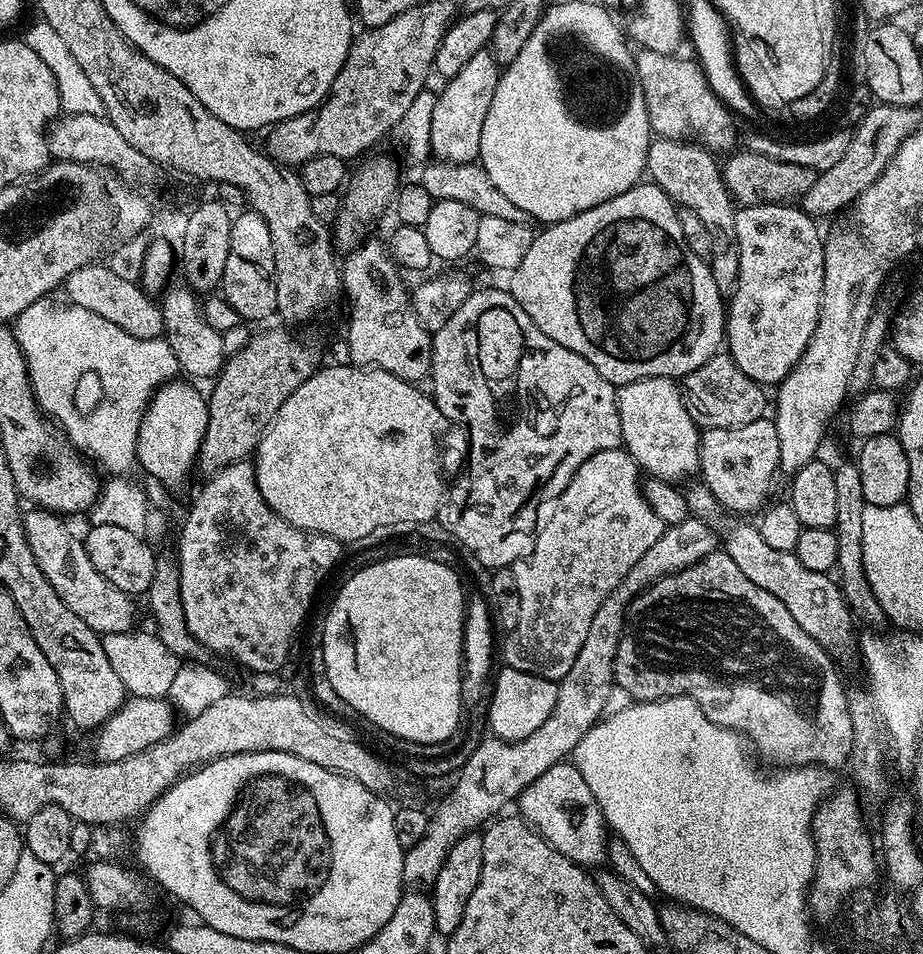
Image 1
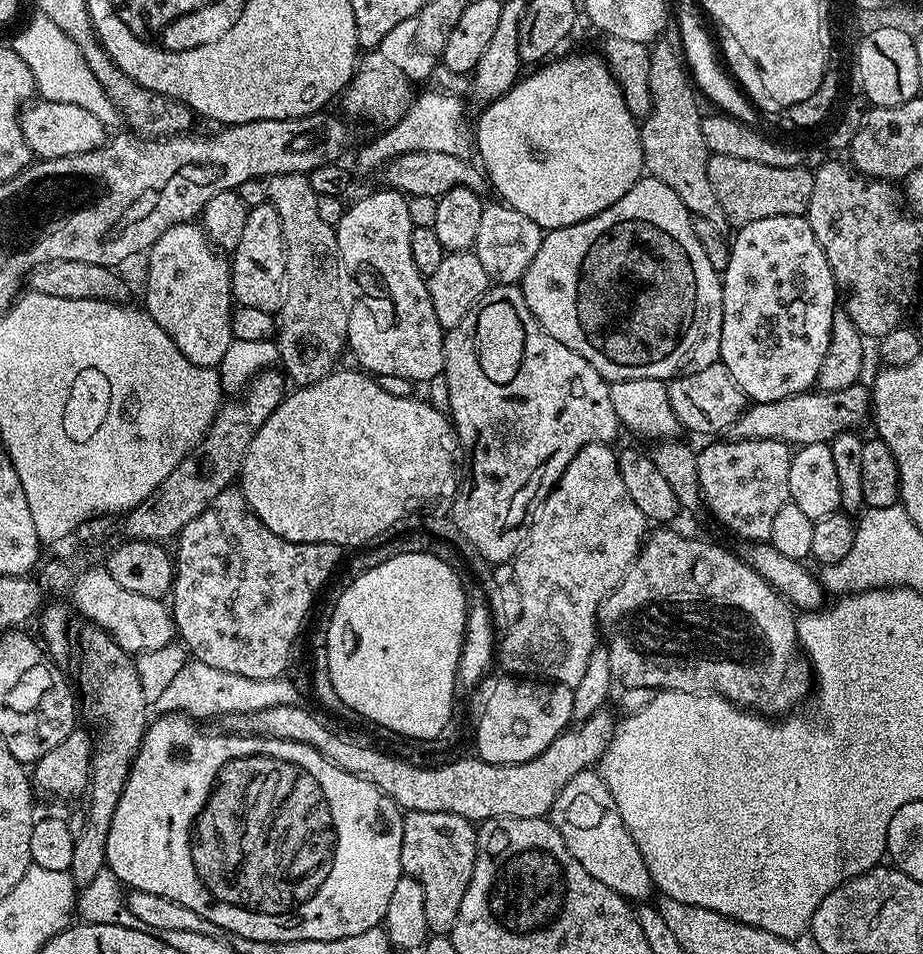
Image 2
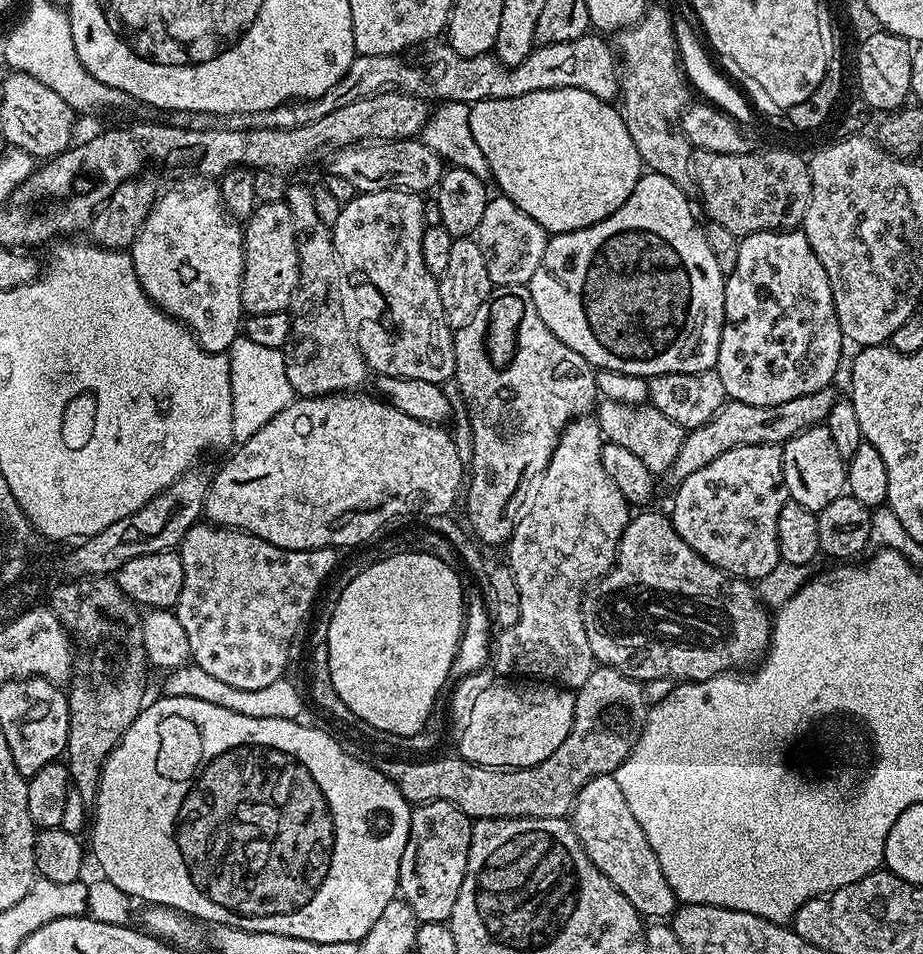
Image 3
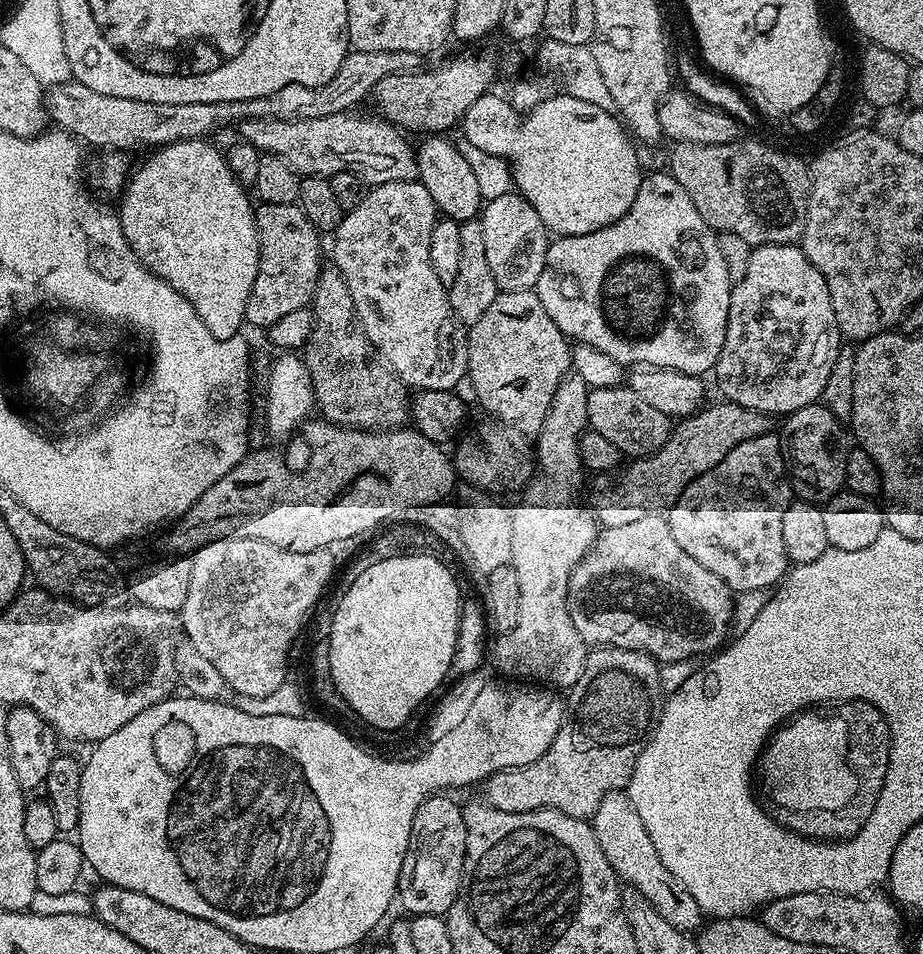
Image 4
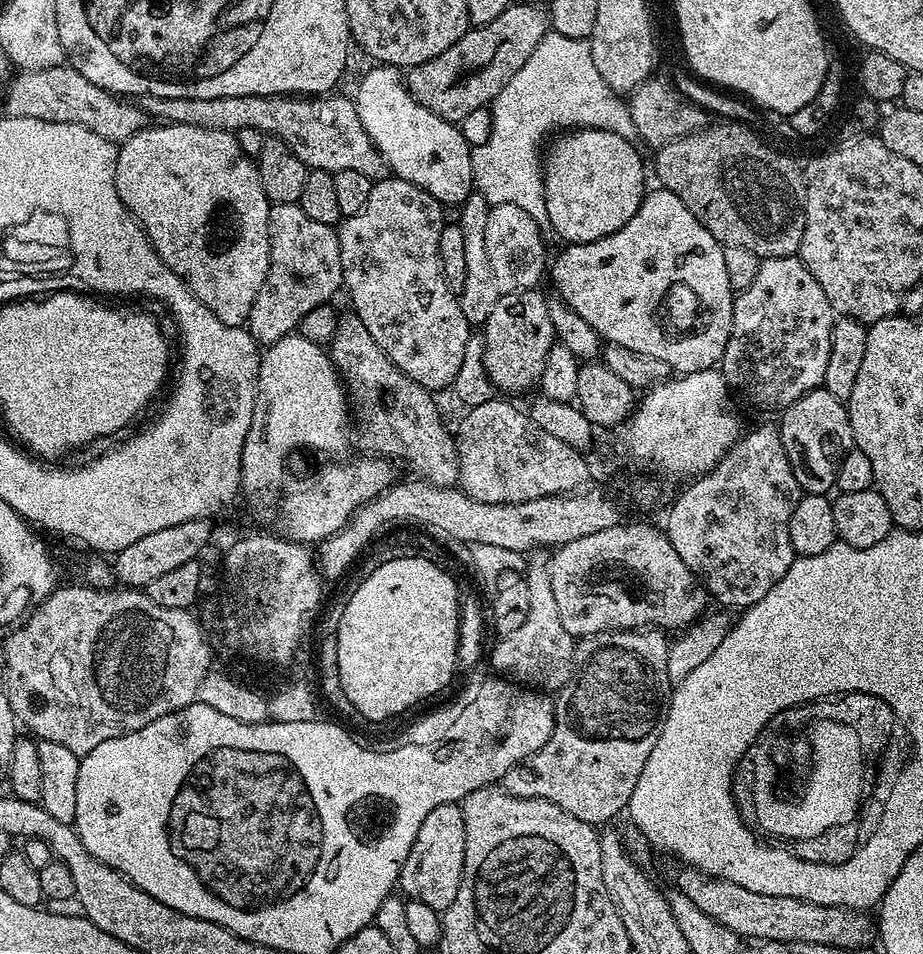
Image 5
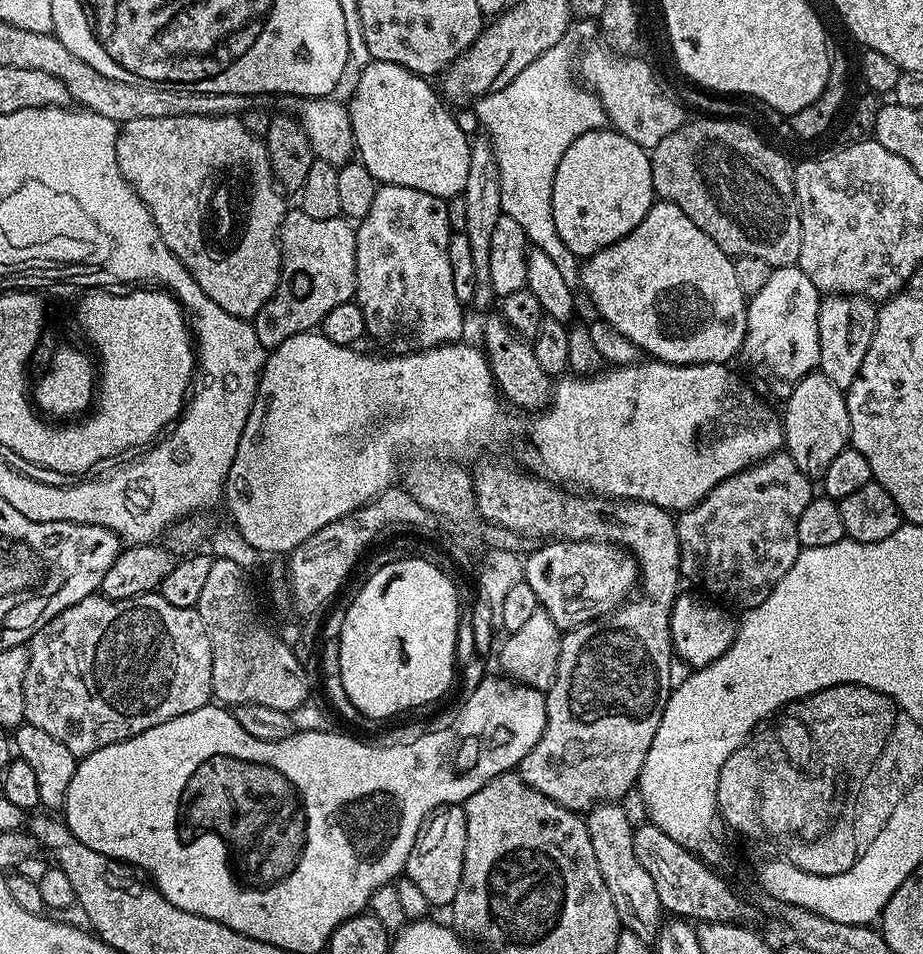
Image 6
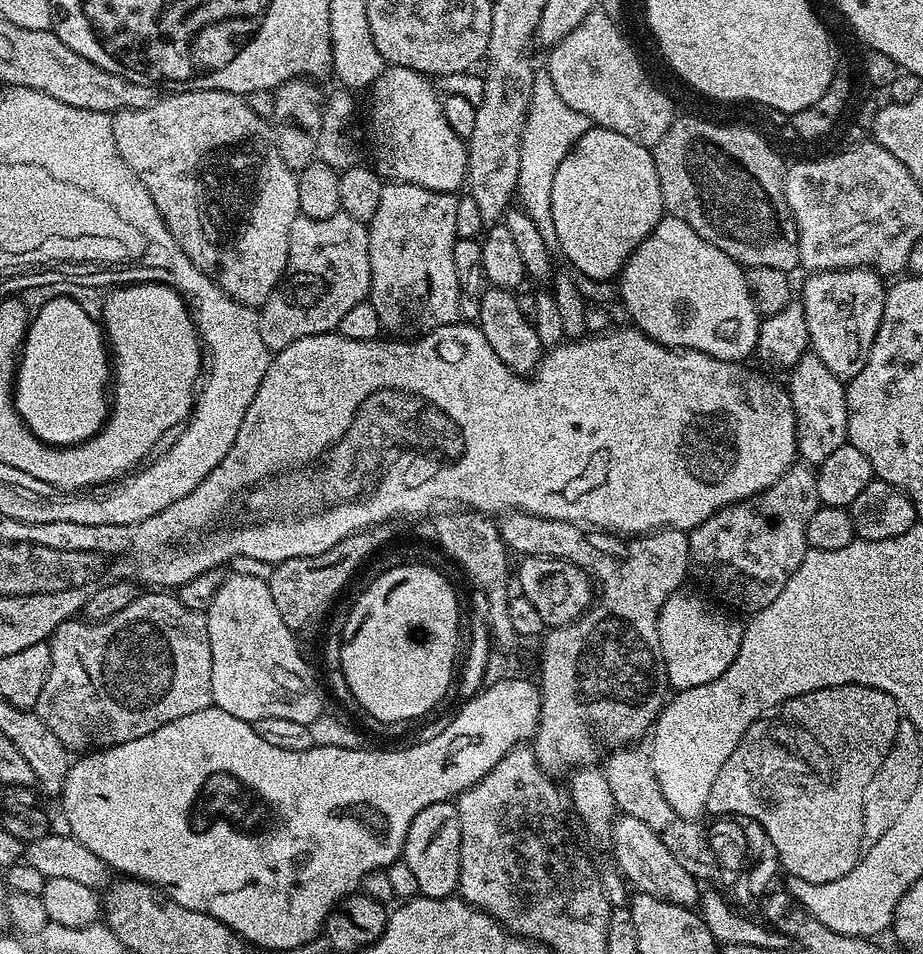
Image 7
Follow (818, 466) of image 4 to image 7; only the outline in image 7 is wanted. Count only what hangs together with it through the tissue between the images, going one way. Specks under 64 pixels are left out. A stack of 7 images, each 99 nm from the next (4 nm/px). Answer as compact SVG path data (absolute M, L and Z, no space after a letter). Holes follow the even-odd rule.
M806 354L790 370L792 376L786 380L786 387L796 419L796 450L799 459L808 466L818 466L846 443L848 438L848 407L846 406L845 381L834 378L822 358Z

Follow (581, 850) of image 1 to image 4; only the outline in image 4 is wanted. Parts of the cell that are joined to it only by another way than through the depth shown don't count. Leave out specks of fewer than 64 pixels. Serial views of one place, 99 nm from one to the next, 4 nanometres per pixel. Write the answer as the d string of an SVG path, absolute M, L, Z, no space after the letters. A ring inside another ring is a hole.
M627 791L606 794L590 823L598 838L598 846L602 846L602 854L606 854L606 862L610 862L617 877L627 887L638 890L638 894L642 894L642 898L646 898L646 902L650 902L670 926L689 934L701 931L706 920L704 913L698 902L690 898L690 890L686 890L686 886L662 866L662 858L658 858L658 850L654 850L654 842L650 842L650 834L646 834L646 826L642 826L642 818L638 818L638 810L634 810Z

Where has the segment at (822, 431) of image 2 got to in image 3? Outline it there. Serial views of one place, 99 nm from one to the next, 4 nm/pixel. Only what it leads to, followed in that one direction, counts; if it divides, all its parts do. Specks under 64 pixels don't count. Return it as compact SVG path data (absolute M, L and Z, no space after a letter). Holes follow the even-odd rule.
M835 387L814 390L814 394L802 394L802 398L790 398L790 402L778 402L778 406L750 406L746 402L728 400L702 426L691 429L682 442L682 450L678 450L678 458L674 458L670 473L673 481L685 480L694 470L702 470L718 454L726 454L726 450L738 446L762 446L778 444L783 446L794 434L802 434L802 430L812 428L815 424L824 424L830 410L836 405L838 393Z

